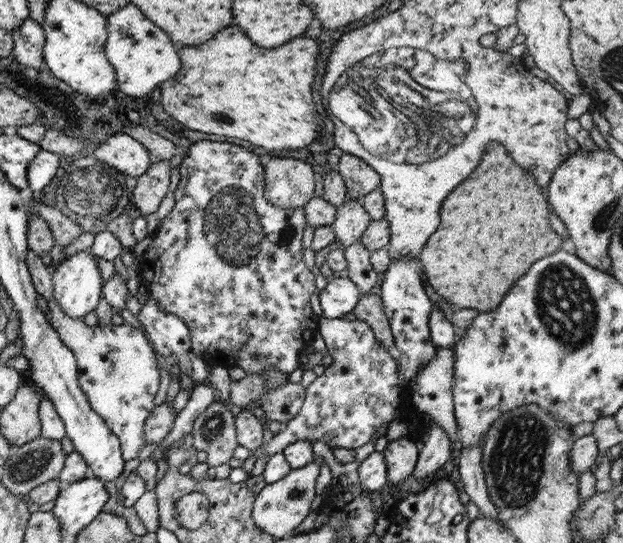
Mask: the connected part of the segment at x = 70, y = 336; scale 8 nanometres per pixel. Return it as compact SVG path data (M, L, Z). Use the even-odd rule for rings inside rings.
M29 249L26 252L25 263L36 293L43 297L45 303L47 303L47 313L44 314L47 323L55 330L62 344L74 355L78 386L84 393L89 407L99 414L107 429L117 436L123 461L135 459L139 455L141 447L145 444L143 435L144 421L154 408L153 397L155 397L155 392L159 385L157 364L161 362L160 358L145 337L145 333L139 328L132 327L130 324L113 325L109 323L106 326L98 324L89 326L82 319L63 315L63 311L57 307L52 294L52 270L47 268L41 262L39 256Z

